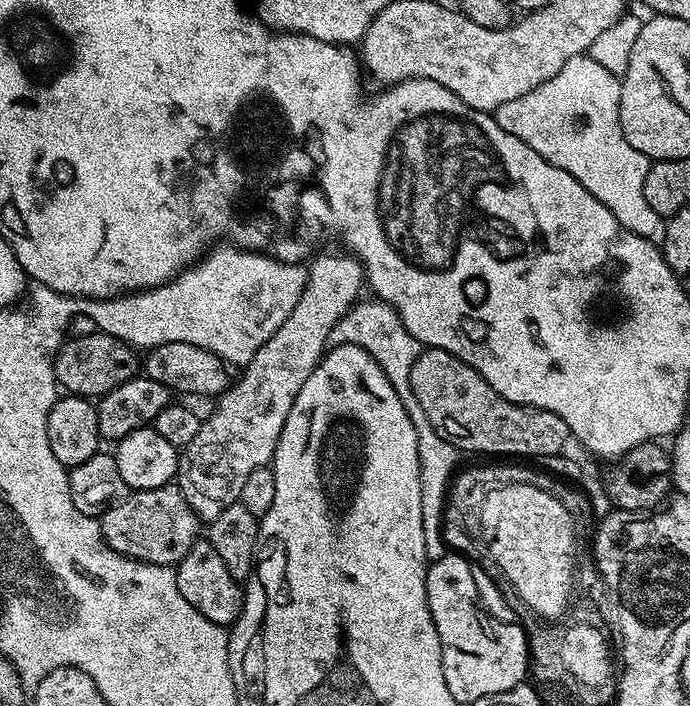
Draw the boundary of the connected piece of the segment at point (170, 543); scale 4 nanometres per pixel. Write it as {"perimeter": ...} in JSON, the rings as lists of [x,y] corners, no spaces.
{"perimeter":[[[175,483],[163,484],[145,492],[133,491],[118,506],[106,509],[99,517],[99,522],[104,541],[118,555],[147,564],[179,564],[182,558],[186,558],[186,550],[196,544],[202,532],[202,522],[194,510],[190,510]]]}

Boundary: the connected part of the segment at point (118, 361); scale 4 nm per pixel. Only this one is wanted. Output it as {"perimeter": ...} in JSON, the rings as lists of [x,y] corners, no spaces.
{"perimeter":[[[99,330],[94,334],[65,339],[54,357],[57,385],[65,393],[85,398],[105,396],[110,390],[122,386],[122,382],[131,380],[141,371],[141,368],[142,360],[137,349],[124,340]]]}

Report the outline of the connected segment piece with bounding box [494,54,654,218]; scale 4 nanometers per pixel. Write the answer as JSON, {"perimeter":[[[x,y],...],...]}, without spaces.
{"perimeter":[[[585,54],[570,58],[570,62],[566,62],[566,66],[558,70],[558,74],[554,74],[554,78],[522,94],[522,98],[514,98],[514,102],[498,106],[494,115],[502,130],[526,142],[526,146],[530,146],[530,150],[538,153],[547,164],[569,172],[586,191],[598,198],[598,202],[602,202],[602,206],[606,206],[606,210],[610,210],[610,214],[620,216],[620,208],[632,208],[636,216],[654,217],[654,209],[650,202],[646,202],[646,194],[642,194],[642,182],[646,182],[650,161],[647,156],[634,150],[634,146],[630,146],[630,142],[626,142],[622,134],[620,80],[610,74],[610,70],[598,66],[592,56]]]}

